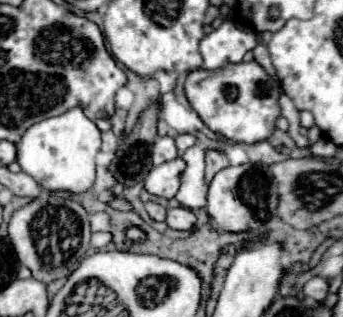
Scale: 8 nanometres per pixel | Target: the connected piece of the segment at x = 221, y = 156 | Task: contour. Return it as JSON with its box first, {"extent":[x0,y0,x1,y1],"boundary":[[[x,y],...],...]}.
{"extent":[206,150,228,182],"boundary":[[[206,150],[206,180],[210,182],[210,178],[220,172],[222,168],[228,166],[228,158],[224,152],[220,150]]]}

